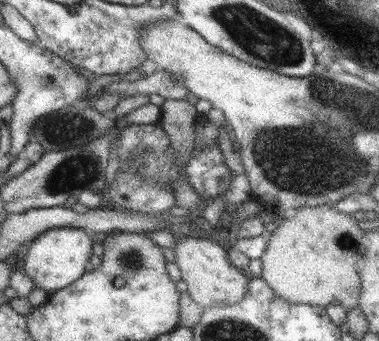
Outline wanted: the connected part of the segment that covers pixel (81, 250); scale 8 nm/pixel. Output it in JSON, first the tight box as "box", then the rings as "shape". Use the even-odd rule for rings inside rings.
{"box":[20,228,94,294],"shape":[[[54,228],[36,237],[22,255],[20,267],[32,280],[35,288],[49,294],[76,283],[90,269],[94,241],[84,228]]]}

